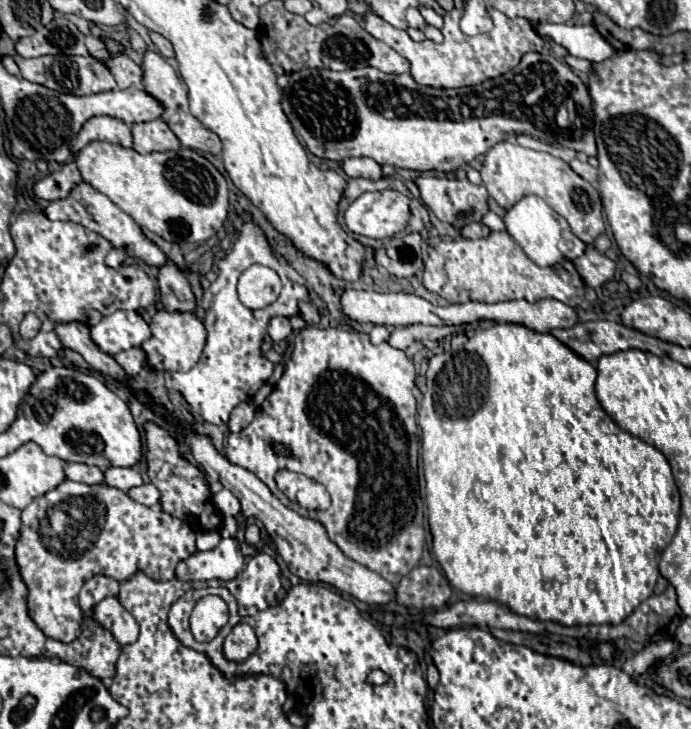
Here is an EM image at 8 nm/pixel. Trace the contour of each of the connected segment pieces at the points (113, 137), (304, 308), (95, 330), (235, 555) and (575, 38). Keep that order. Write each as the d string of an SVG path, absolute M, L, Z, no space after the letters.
M95 116L95 118L87 120L85 126L81 128L77 142L73 146L73 156L77 156L81 152L81 148L93 140L103 140L103 142L111 142L111 144L129 148L131 146L131 130L125 122L121 122L117 118Z
M299 302L299 310L301 310L301 318L307 322L307 324L317 324L321 318L319 318L319 312L315 306L307 304L307 302Z
M119 310L111 316L105 316L99 324L91 326L91 340L99 346L101 352L113 356L131 346L139 346L151 336L147 322L137 312Z
M221 538L221 542L207 552L195 552L187 560L177 564L175 576L179 580L231 580L243 568L245 558L241 554L237 538Z
M539 24L537 32L561 44L569 54L585 58L589 62L601 62L615 52L613 46L607 44L607 40L595 30L593 24Z

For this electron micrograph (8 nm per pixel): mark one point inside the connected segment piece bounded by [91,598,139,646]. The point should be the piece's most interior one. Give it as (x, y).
(110, 614)

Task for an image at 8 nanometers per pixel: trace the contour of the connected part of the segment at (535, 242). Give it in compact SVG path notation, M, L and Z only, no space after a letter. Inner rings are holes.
M523 196L521 200L517 200L503 216L505 222L505 230L509 232L509 236L523 248L523 252L527 254L529 260L533 260L539 266L551 266L563 258L567 260L575 260L579 256L585 254L587 244L583 240L579 240L567 220L559 218L553 208L547 206L547 202L539 196Z

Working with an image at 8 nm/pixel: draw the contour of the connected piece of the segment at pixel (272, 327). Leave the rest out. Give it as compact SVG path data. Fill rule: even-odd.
M275 318L269 322L267 332L273 338L273 342L285 342L293 334L293 328L289 324L289 318Z

